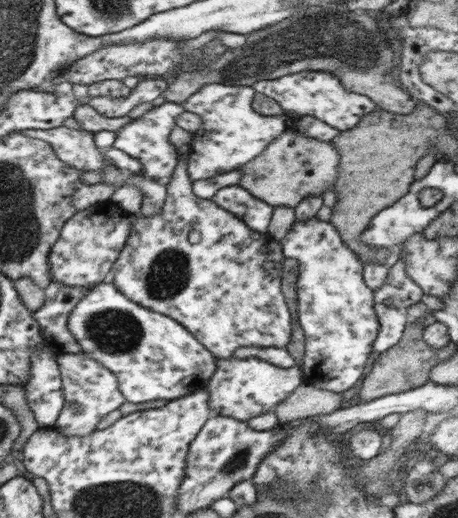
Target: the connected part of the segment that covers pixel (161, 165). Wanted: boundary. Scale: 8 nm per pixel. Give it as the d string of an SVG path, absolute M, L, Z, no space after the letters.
M158 101L153 108L145 112L141 117L129 121L116 132L112 147L123 151L125 154L136 158L140 162L138 173L144 174L153 181L167 180L177 164L177 153L175 147L169 143L167 136L171 128L176 126L175 117L184 110L180 103Z

